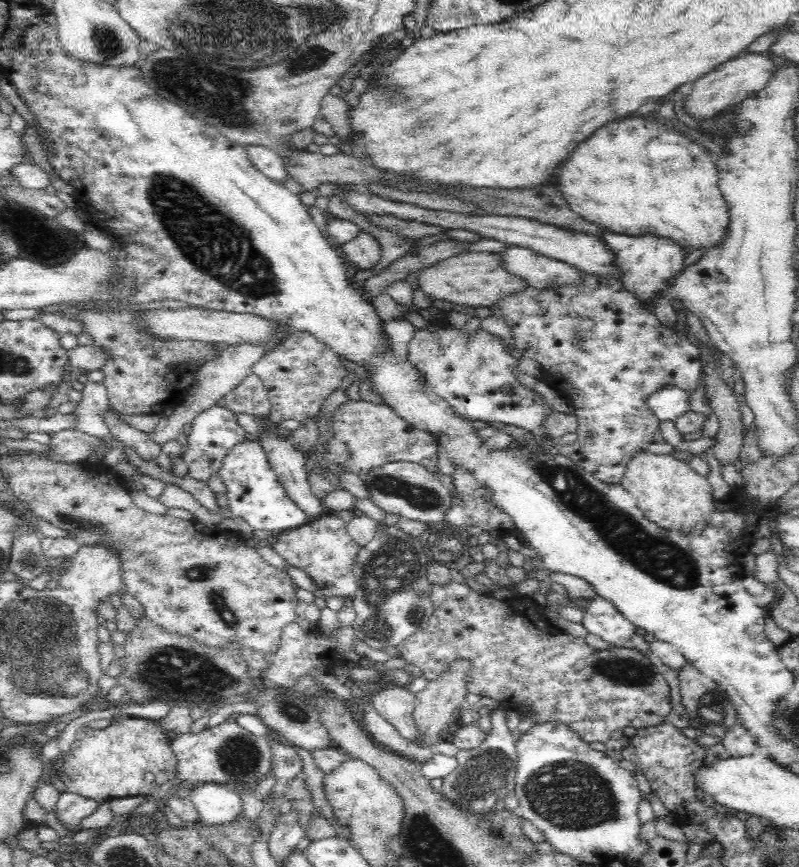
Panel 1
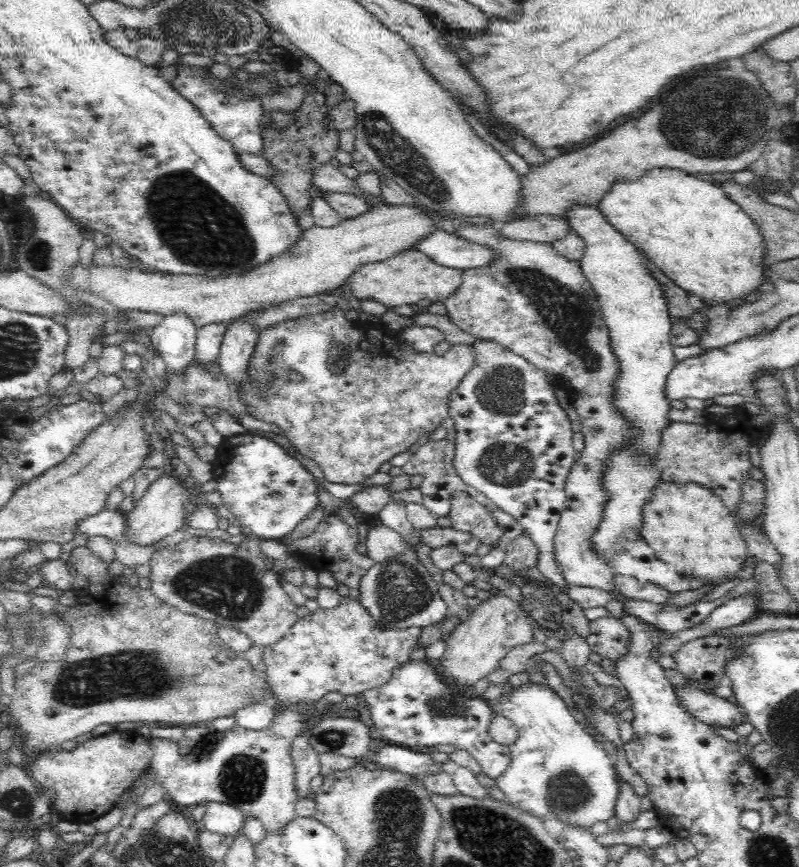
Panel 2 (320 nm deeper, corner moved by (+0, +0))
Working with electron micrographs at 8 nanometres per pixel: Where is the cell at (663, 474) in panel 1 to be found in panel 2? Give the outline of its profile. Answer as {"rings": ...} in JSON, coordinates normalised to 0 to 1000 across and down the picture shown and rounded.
{"rings":[[[822,554],[816,572],[802,584],[802,595],[804,609],[800,614],[802,621],[806,621],[816,631],[822,642],[841,649],[849,660],[865,664],[866,669],[876,669],[889,678],[892,675],[916,671],[924,667],[924,660],[931,655],[929,651],[936,637],[926,604],[914,591],[911,582],[880,558],[871,557],[871,555],[846,557],[846,555]]]}

